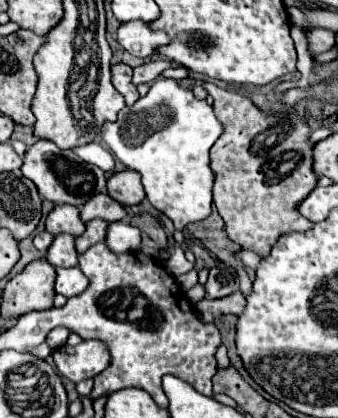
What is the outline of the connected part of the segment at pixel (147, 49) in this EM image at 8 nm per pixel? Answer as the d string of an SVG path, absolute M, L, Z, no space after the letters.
M143 20L127 22L117 28L117 42L131 54L139 58L149 58L155 54L157 46L169 44L165 32L153 32Z

